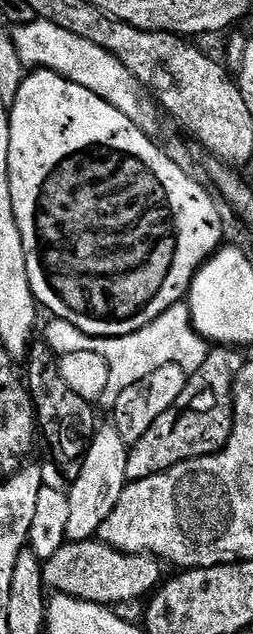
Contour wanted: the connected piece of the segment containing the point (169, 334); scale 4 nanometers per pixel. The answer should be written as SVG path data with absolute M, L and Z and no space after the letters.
M185 302L169 307L156 321L144 325L139 331L127 335L117 335L111 339L98 339L94 335L85 335L68 321L51 318L46 327L44 342L55 355L61 357L68 353L98 353L108 365L108 389L102 394L101 402L112 405L136 381L144 381L148 373L156 373L164 365L180 365L187 373L200 369L204 365L208 344L190 321L190 310Z

